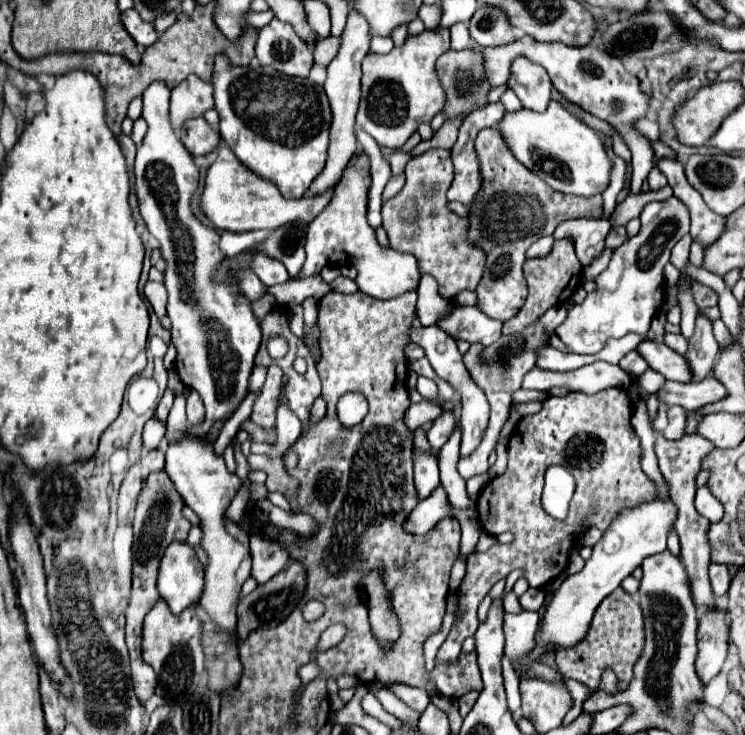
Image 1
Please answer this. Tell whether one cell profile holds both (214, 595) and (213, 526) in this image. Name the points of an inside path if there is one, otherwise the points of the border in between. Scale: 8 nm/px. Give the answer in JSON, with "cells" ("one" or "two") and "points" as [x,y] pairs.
{"cells":"one","points":[[227,560]]}

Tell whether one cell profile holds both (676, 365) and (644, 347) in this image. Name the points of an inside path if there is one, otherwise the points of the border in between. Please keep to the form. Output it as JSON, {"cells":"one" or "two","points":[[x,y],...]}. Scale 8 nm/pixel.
{"cells":"one","points":[[660,364]]}

